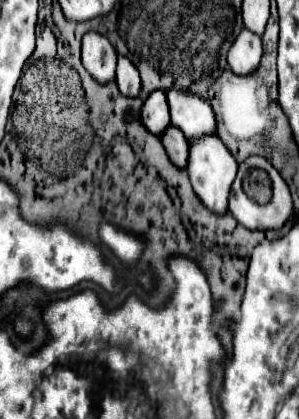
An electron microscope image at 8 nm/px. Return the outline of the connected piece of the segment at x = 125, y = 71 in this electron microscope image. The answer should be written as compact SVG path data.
M119 57L119 59L117 59L115 83L117 83L119 91L121 91L125 97L137 97L137 95L139 95L139 89L141 89L139 71L137 71L137 67L135 67L127 57Z

